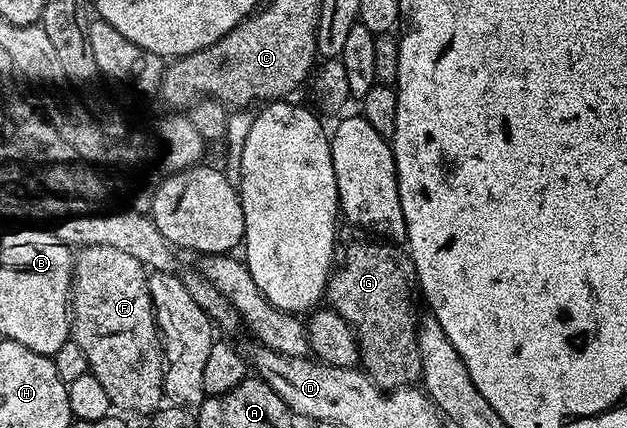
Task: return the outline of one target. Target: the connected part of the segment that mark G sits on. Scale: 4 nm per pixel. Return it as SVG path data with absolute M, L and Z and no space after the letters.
M368 241L372 243L352 243L349 245L348 248L344 251L344 260L339 260L338 266L333 270L332 274L328 277L328 289L326 292L326 303L331 310L336 311L338 314L344 318L345 321L352 326L352 330L356 332L356 343L360 347L360 357L362 360L362 370L364 374L369 375L377 385L382 389L395 389L397 387L411 387L413 385L419 384L421 382L420 378L420 370L422 369L422 357L420 356L420 350L418 349L418 314L416 315L416 299L418 303L418 295L417 292L414 290L414 284L416 283L416 266L412 264L412 257L408 254L407 250L403 246L400 245L393 245L391 242L388 241Z

